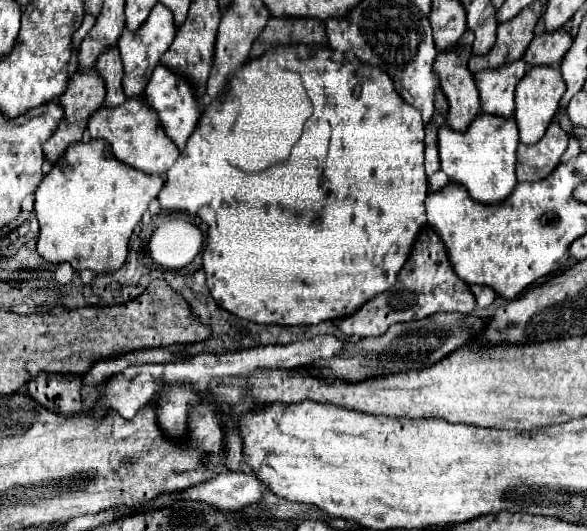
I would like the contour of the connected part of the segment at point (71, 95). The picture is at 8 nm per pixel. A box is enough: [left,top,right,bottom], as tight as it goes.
[44,68,106,164]

